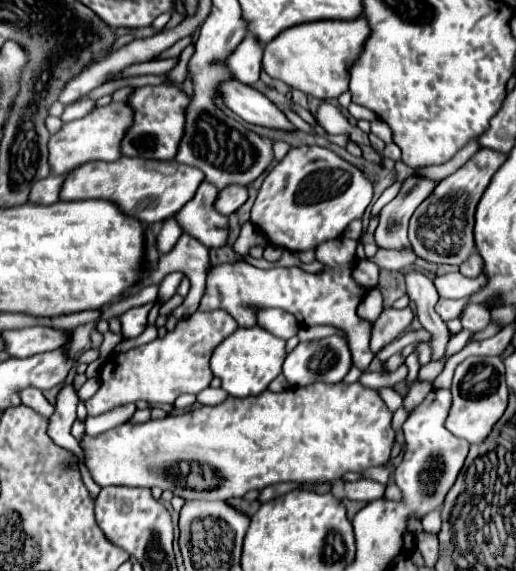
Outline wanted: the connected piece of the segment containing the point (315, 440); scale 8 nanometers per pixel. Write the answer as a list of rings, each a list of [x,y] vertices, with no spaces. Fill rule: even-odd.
[[[312,383],[306,387],[292,387],[280,393],[272,393],[272,391],[264,391],[256,397],[248,397],[248,399],[236,399],[236,397],[228,397],[224,403],[214,405],[214,407],[196,407],[188,413],[182,415],[166,415],[164,419],[150,419],[146,423],[124,423],[120,427],[114,427],[110,431],[104,431],[96,437],[84,435],[80,439],[80,447],[84,451],[84,465],[88,469],[88,473],[92,475],[92,479],[100,485],[100,487],[108,487],[108,485],[126,485],[126,487],[160,487],[160,489],[170,489],[174,495],[190,501],[190,499],[218,499],[218,501],[228,501],[232,497],[244,497],[248,491],[254,489],[264,489],[268,485],[274,483],[284,483],[284,481],[296,481],[296,483],[332,483],[336,479],[342,479],[346,473],[354,471],[366,471],[368,467],[374,465],[386,465],[390,459],[390,451],[394,445],[394,429],[392,429],[392,413],[386,407],[386,403],[382,401],[378,389],[370,389],[364,387],[362,383]],[[196,463],[200,465],[200,471],[204,473],[202,479],[196,479]]]

